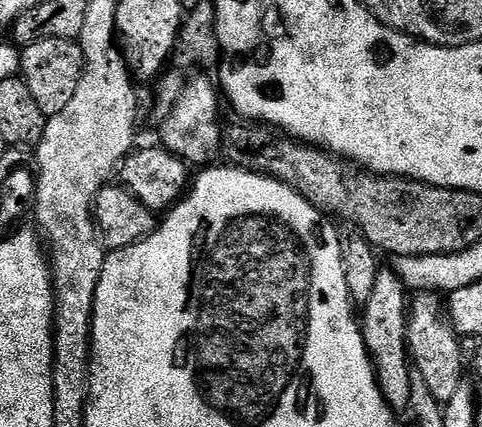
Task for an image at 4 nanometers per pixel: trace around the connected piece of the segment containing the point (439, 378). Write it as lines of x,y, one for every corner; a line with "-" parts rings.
434,290
420,291
410,300
407,317
407,352
411,356
413,370
421,373
425,385
429,385
429,393
437,397
437,401
446,405
453,401
453,393
464,386
463,379
463,347
460,336
451,328
445,314
445,303

